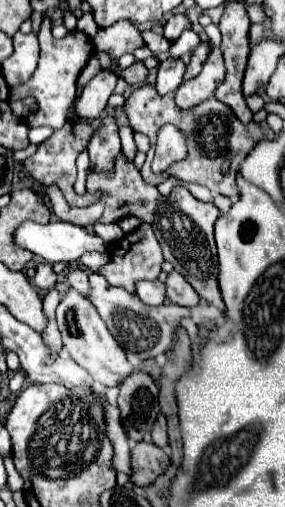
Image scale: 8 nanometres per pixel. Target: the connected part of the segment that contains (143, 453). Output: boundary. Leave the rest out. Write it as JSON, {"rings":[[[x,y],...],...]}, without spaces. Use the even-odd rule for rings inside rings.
{"rings":[[[136,442],[130,454],[132,454],[130,456],[132,458],[130,460],[130,466],[132,466],[130,482],[136,486],[148,486],[170,464],[168,454],[152,442]]]}

